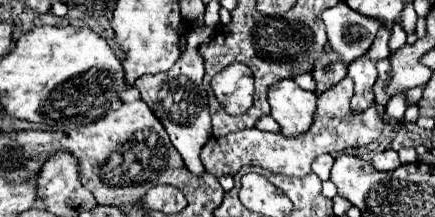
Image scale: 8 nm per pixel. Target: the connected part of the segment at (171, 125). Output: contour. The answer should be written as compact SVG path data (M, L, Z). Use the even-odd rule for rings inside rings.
M205 25L193 28L187 36L187 50L179 56L179 60L173 64L173 68L169 72L145 74L135 82L135 88L141 92L141 100L145 100L145 104L149 104L151 112L155 112L157 120L161 120L173 146L179 150L181 158L185 160L185 166L197 176L201 176L205 172L205 168L199 160L199 152L211 136L209 100L207 100L207 90L203 86L205 70L203 70L199 46L211 42L215 35L216 31Z

